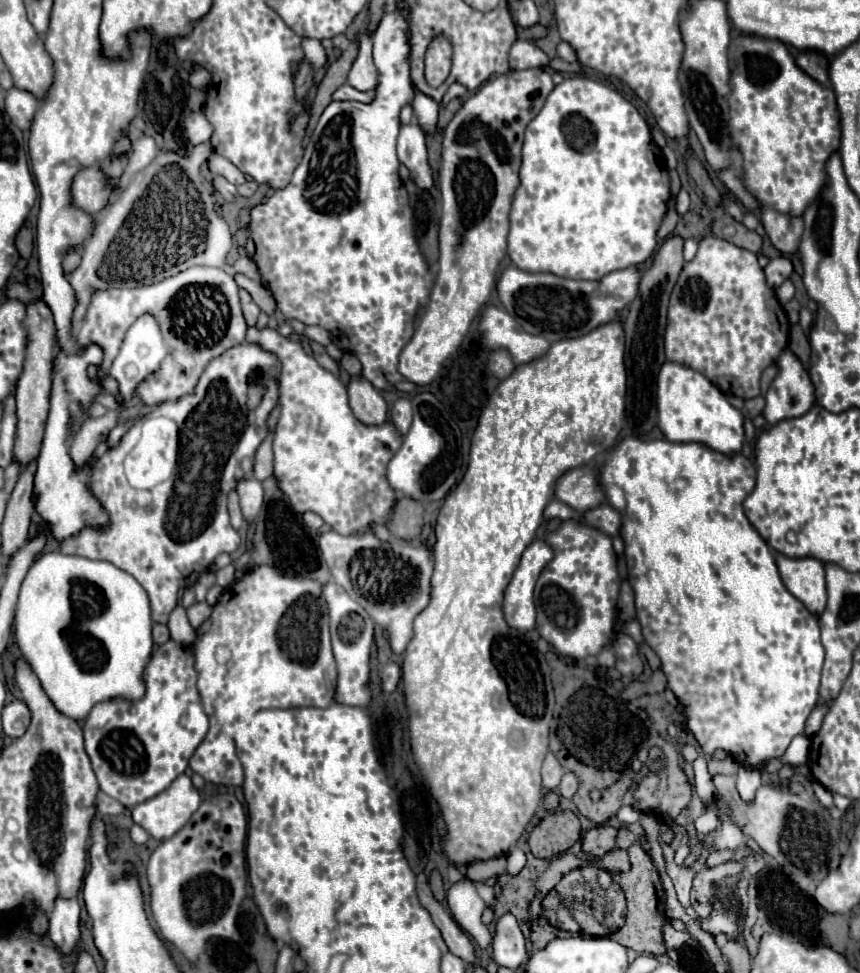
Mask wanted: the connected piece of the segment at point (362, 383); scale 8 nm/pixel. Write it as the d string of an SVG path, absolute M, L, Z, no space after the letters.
M352 377L348 383L350 407L362 423L380 425L386 421L386 401L364 377Z

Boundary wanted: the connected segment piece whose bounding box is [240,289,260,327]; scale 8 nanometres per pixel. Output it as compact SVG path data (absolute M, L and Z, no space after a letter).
M240 289L240 301L242 301L242 311L244 311L244 317L246 317L246 323L250 327L256 325L256 319L260 315L260 307L252 301L252 297L246 289Z

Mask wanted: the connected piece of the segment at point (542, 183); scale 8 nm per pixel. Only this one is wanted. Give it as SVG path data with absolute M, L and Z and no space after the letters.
M572 77L564 79L560 85L552 89L548 95L542 111L530 121L526 129L526 139L522 147L522 165L518 171L520 185L514 191L512 197L512 211L510 211L510 235L508 235L508 255L512 263L518 269L524 269L528 273L552 273L558 277L570 277L570 279L586 279L586 281L598 281L600 277L626 269L632 265L644 263L654 247L656 247L656 231L662 223L662 217L668 209L668 199L670 199L670 179L664 175L664 155L658 145L652 145L650 129L644 121L644 117L638 113L638 109L628 103L618 91L606 87L600 81L588 79L588 77Z

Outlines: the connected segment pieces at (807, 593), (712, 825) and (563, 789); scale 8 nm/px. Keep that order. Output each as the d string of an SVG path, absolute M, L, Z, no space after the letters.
M778 555L776 563L786 589L800 599L810 613L822 615L828 603L824 563L812 557L788 559L784 555Z
M702 815L698 821L694 821L694 827L696 827L696 831L698 831L700 835L716 829L716 825L718 825L718 819L716 819L714 815Z
M566 773L560 783L560 795L570 799L570 797L574 797L576 791L578 791L578 777L574 773Z

